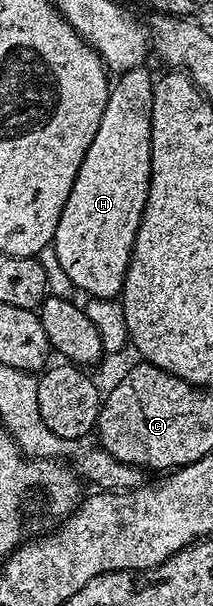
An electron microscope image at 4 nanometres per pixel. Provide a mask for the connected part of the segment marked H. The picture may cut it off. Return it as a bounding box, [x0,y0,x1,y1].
[53,65,155,299]

